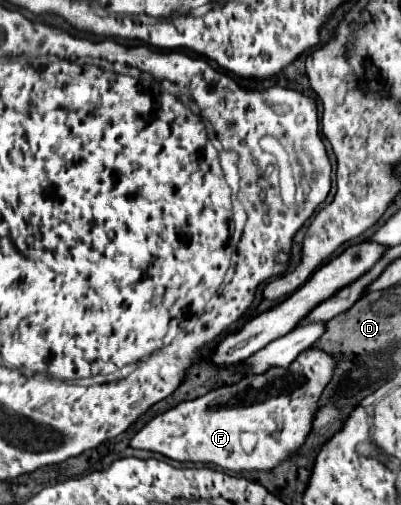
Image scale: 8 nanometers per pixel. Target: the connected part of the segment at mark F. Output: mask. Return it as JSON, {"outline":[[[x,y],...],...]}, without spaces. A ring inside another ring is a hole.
{"outline":[[[309,347],[289,367],[271,367],[269,375],[245,375],[237,383],[215,387],[197,399],[179,403],[151,419],[129,445],[161,453],[173,461],[205,463],[235,473],[273,471],[305,445],[313,429],[313,415],[319,411],[321,393],[333,371],[335,357],[319,347]]]}

